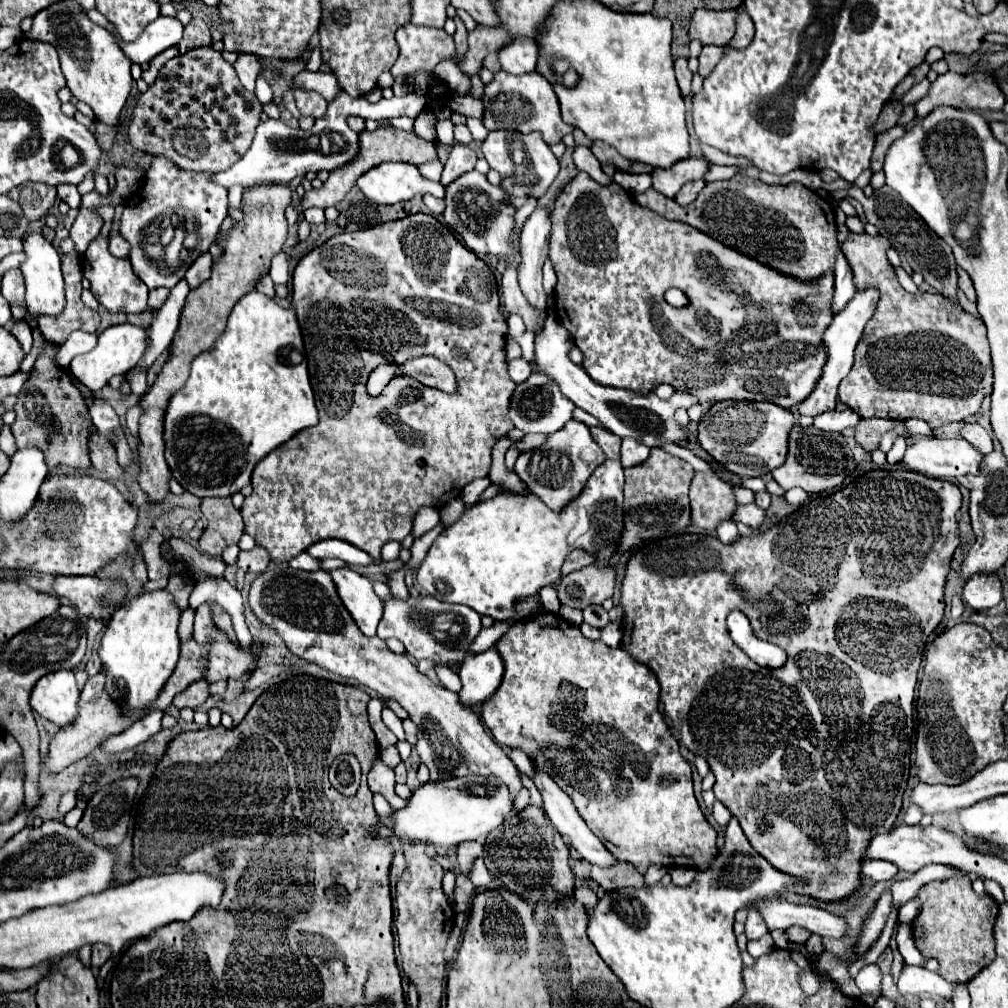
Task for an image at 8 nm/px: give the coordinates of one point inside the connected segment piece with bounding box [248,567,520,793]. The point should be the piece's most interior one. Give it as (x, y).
(303, 607)

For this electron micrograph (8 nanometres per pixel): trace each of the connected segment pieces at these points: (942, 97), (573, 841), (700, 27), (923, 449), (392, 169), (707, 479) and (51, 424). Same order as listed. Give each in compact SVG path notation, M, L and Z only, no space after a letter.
M984 71L978 73L968 73L968 75L958 75L958 73L944 73L940 75L928 89L928 95L916 103L916 113L918 117L926 117L934 107L938 105L948 105L954 109L974 109L974 111L986 111L986 109L1002 109L1006 103L1004 93L1000 91L1000 85L996 79Z
M532 763L532 769L534 769L534 785L536 785L536 789L540 791L540 795L542 795L542 801L544 801L544 811L546 811L546 815L548 815L548 819L554 823L554 827L560 831L560 835L582 855L582 859L586 859L586 861L590 861L592 865L598 865L598 867L602 867L602 869L608 869L608 867L614 867L616 863L618 863L618 859L604 847L604 843L588 829L588 825L584 823L584 819L578 815L578 811L576 811L576 807L574 807L574 803L572 803L572 799L548 777L548 773L544 773L542 769L538 769L536 767L536 763Z
M696 9L690 19L690 39L698 39L702 45L726 45L734 37L736 11L708 11Z
M914 439L904 463L922 475L938 479L958 479L962 475L978 475L984 455L966 439Z
M380 163L366 171L356 183L372 203L382 205L408 201L418 193L432 193L440 199L446 193L442 183L424 179L412 163Z
M695 473L690 485L692 525L714 533L718 523L730 519L736 509L732 499L732 485L722 481L716 473Z
M46 341L46 347L38 357L28 383L18 395L18 403L14 407L16 421L12 423L12 433L16 437L18 449L30 445L40 447L40 451L44 451L46 455L48 469L54 469L56 465L88 469L88 437L92 429L92 419L88 415L88 405L82 399L78 387L72 383L70 375L54 365L56 349L56 345Z

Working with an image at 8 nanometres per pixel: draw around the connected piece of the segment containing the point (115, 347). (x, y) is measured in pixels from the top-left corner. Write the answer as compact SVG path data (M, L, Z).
M130 323L112 325L100 333L98 345L92 351L84 355L76 355L76 359L72 359L70 363L72 377L80 381L84 387L88 387L90 391L98 391L108 383L110 377L128 373L140 361L144 349L146 349L146 329L144 327L130 325Z

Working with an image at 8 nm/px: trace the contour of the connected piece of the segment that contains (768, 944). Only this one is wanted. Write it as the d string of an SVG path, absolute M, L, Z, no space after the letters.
M766 933L764 937L760 937L760 939L756 939L756 941L748 941L748 953L750 953L752 957L760 957L760 955L764 955L764 953L770 953L772 949L774 949L774 941L772 941L770 933Z

